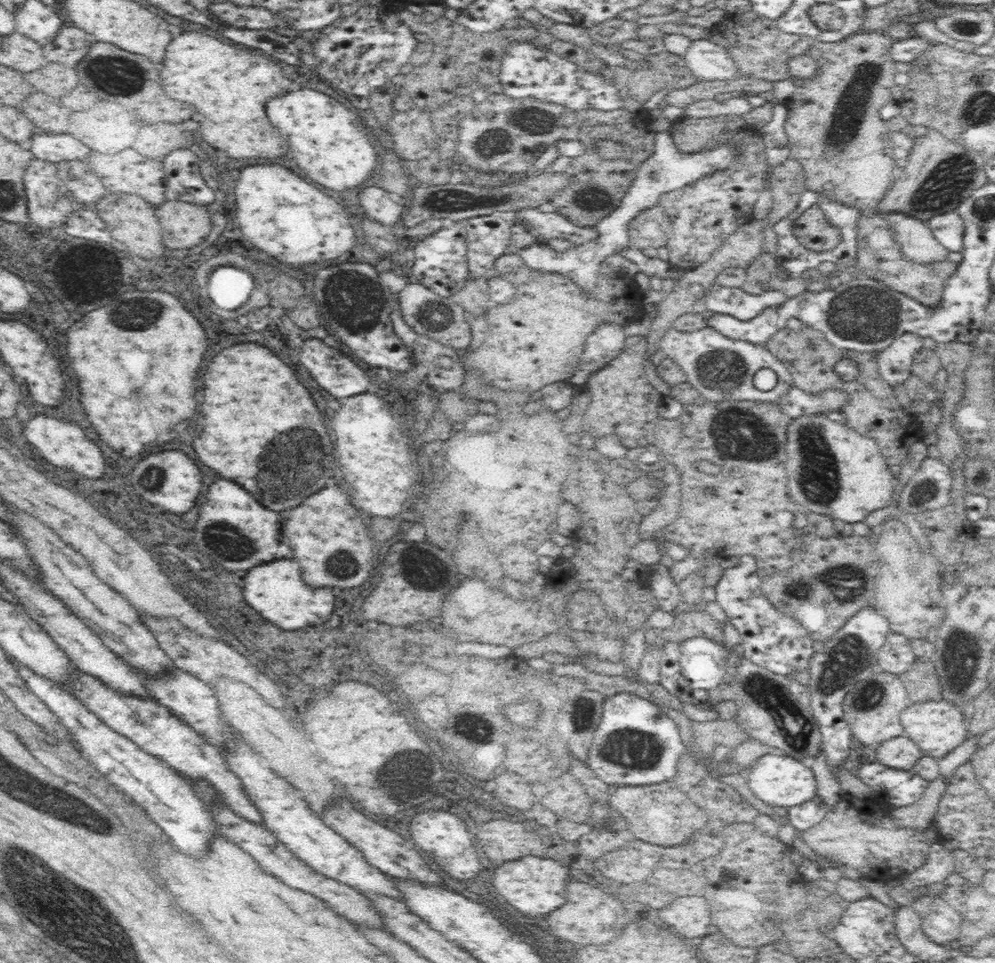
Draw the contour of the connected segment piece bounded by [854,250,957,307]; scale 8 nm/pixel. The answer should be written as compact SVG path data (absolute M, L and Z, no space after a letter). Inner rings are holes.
M858 250L854 264L860 268L863 277L880 281L890 289L904 293L928 307L937 307L940 304L943 283L954 274L957 268L955 262L948 260L924 264L910 262L904 256L902 258L872 258L872 254L866 254L866 250L864 250L864 254Z

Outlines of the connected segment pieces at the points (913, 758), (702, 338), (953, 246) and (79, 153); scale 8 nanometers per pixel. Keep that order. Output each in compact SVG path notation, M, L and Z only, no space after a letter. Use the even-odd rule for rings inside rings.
M891 737L879 744L875 750L875 758L878 762L890 767L913 770L913 766L923 757L923 752L918 745L914 744L910 737Z
M708 326L691 332L677 331L670 327L664 337L658 341L658 347L665 352L668 359L678 361L682 370L690 376L686 381L689 381L695 388L702 387L702 384L706 386L704 396L711 403L721 403L726 396L732 396L738 390L736 394L738 400L742 398L742 400L762 400L762 402L778 404L782 400L782 394L788 393L790 388L795 386L788 367L784 366L784 363L774 354L768 352L765 345L732 340ZM762 368L770 368L778 375L778 384L770 392L762 392L754 386L754 374Z
M954 210L933 216L929 221L930 230L942 247L950 253L962 253L964 250L964 223Z
M41 131L30 139L27 146L34 158L50 161L54 164L65 160L82 159L88 156L88 148L70 134L46 134Z

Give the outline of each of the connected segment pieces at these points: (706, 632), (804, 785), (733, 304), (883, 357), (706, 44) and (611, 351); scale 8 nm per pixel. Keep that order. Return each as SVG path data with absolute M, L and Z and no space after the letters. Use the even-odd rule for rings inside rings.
M691 609L686 613L677 613L674 624L658 633L659 641L682 644L689 638L704 636L722 644L724 642L722 624L718 624L709 614L700 609Z
M761 756L749 765L744 779L747 781L748 790L772 806L790 807L804 804L817 794L816 779L810 770L810 764L790 756Z
M715 283L705 292L702 301L707 310L746 321L756 318L764 308L778 308L787 299L779 290L749 294L742 287L724 287Z
M912 333L897 336L884 350L877 353L880 376L891 387L902 384L912 368L914 354L922 348L922 338Z
M708 39L693 40L684 59L693 76L702 81L726 81L739 76L739 69L730 53Z
M602 323L595 328L585 342L579 366L575 368L569 382L575 386L584 386L594 371L601 369L606 362L616 357L625 348L624 329L612 323Z

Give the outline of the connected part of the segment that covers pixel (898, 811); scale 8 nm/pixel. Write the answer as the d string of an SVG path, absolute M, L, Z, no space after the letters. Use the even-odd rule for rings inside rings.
M941 775L936 780L928 780L928 788L917 801L901 806L895 803L890 810L892 822L899 828L928 828L934 823L942 796L950 792L951 782L946 782Z

